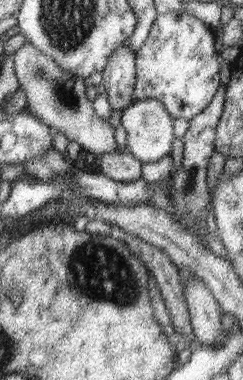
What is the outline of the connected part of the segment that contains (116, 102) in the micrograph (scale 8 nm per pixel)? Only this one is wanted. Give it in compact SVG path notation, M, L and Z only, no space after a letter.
M126 40L113 58L102 70L102 84L106 87L105 96L113 109L126 109L133 104L134 85L137 82L136 74L137 54L130 49L130 41Z

